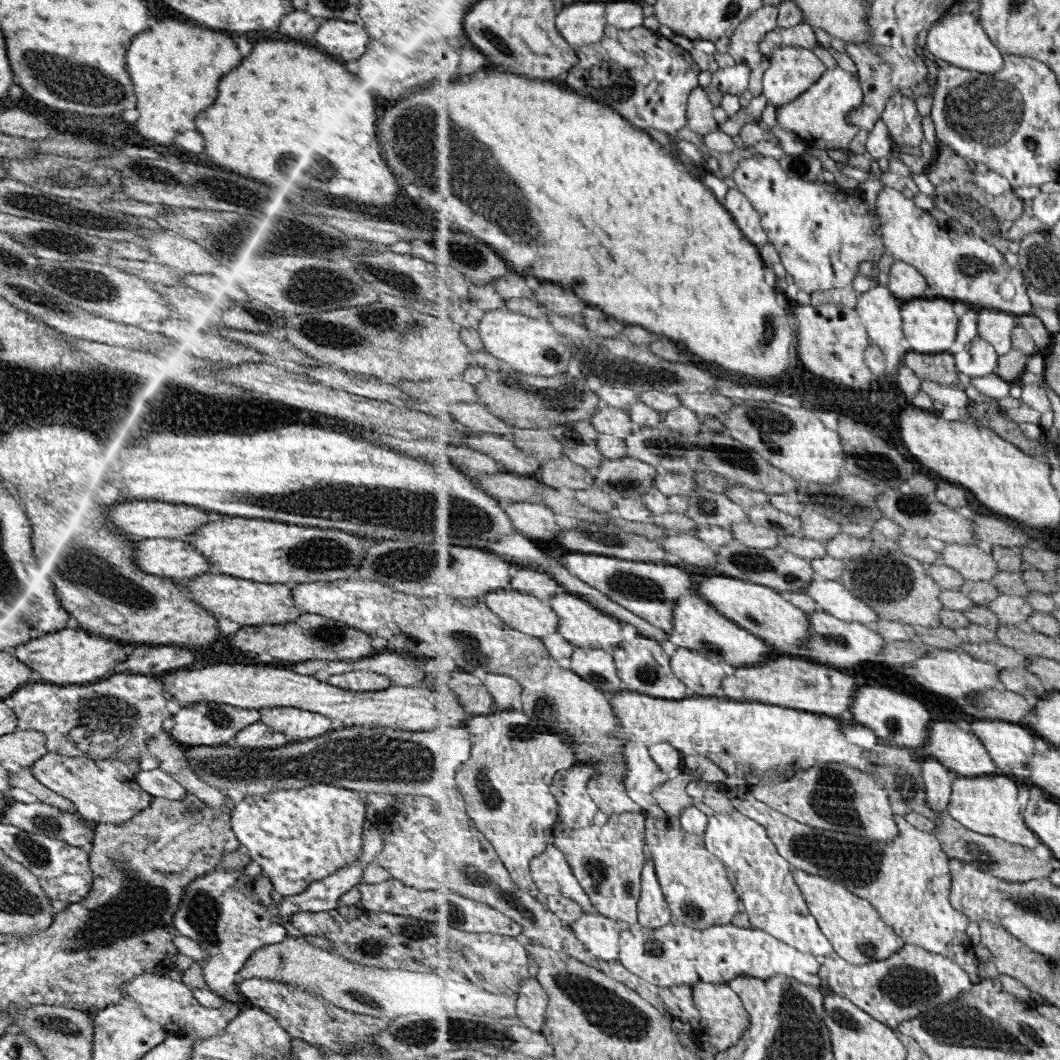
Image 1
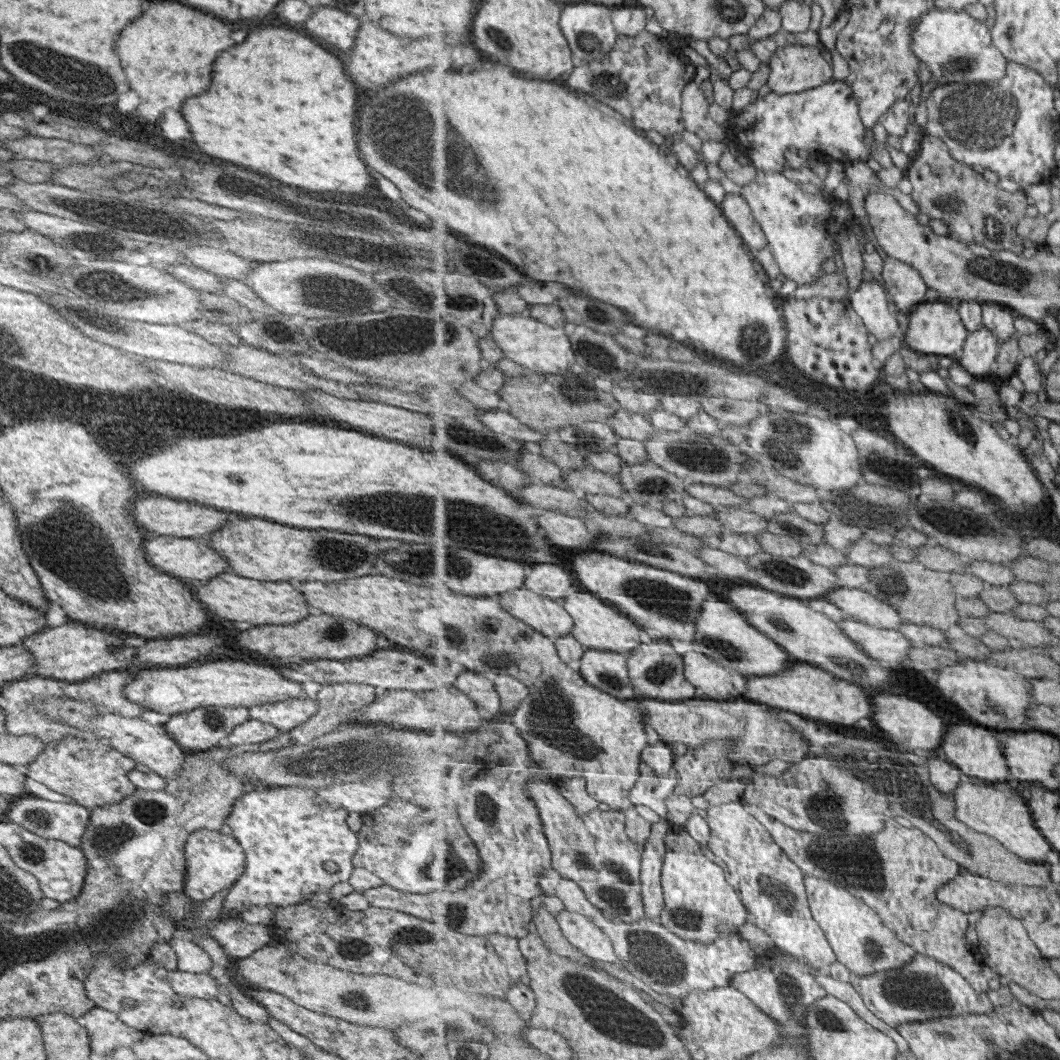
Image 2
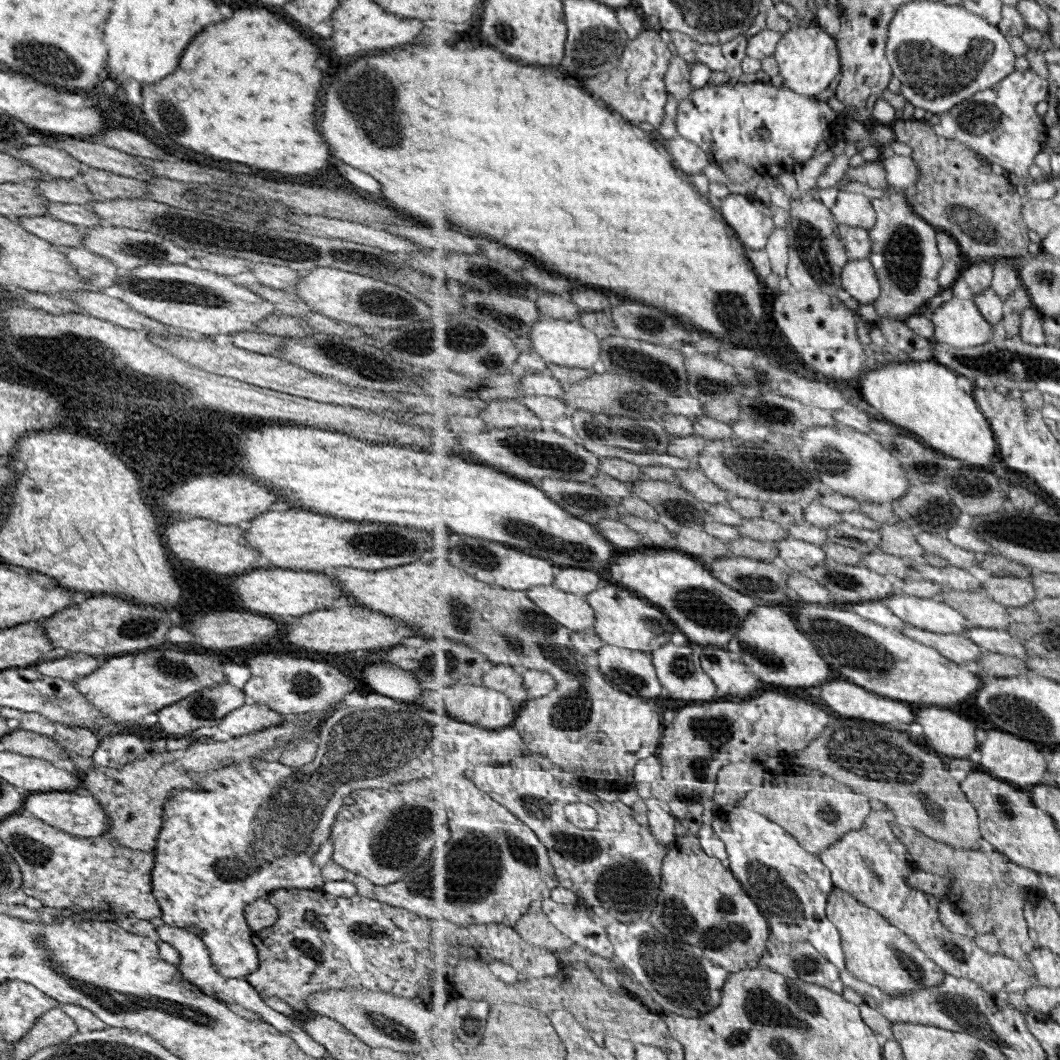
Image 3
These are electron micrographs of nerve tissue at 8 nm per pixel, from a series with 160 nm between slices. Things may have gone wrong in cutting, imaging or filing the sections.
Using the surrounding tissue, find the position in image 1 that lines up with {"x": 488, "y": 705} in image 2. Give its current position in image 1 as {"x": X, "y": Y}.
{"x": 491, "y": 701}

